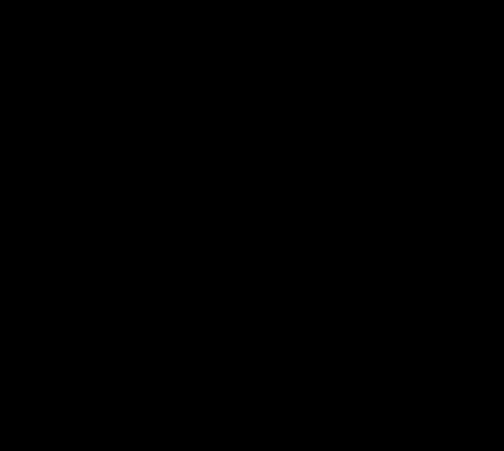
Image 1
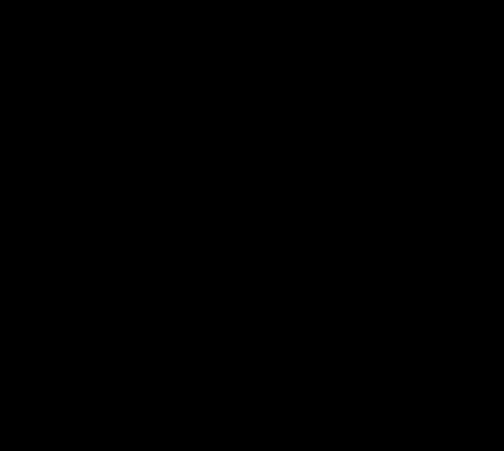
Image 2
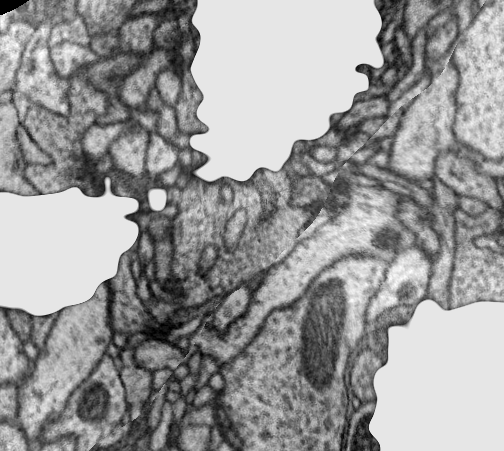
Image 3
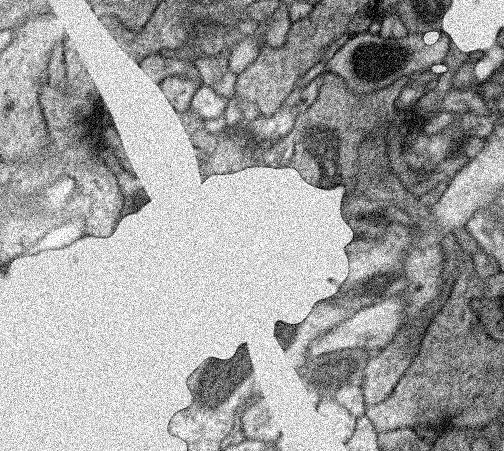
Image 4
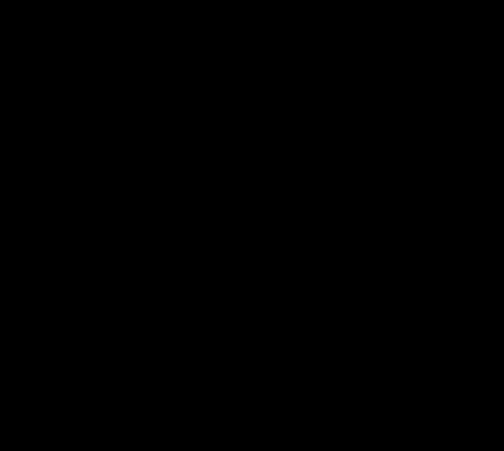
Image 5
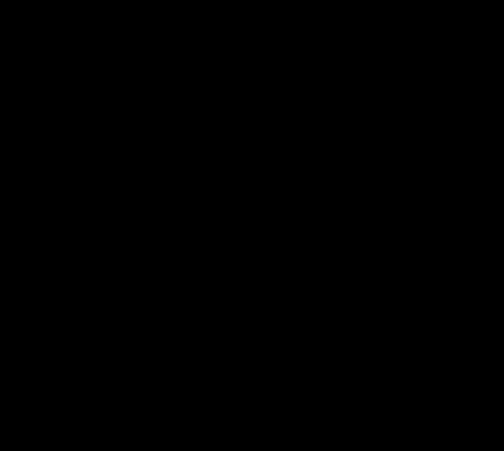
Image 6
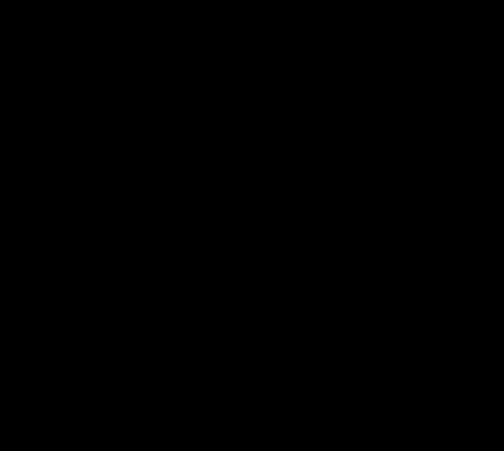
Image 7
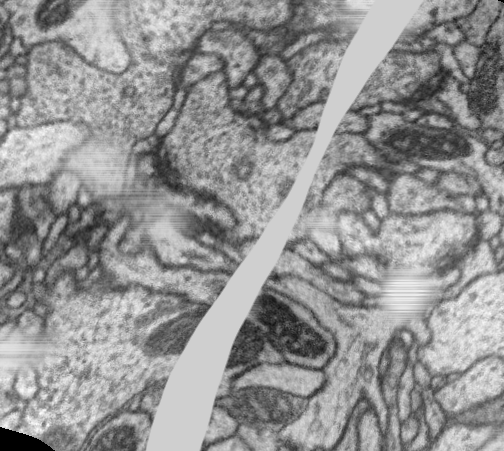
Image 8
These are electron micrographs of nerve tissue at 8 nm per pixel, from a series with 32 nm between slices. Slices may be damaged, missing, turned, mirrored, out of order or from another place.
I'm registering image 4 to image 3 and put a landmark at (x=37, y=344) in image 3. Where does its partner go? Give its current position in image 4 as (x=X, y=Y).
(x=3, y=261)

